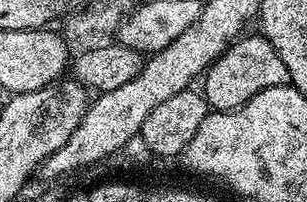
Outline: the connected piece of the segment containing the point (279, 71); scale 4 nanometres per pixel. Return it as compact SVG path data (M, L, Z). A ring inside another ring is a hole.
M248 33L230 43L227 51L202 75L201 93L212 111L236 110L253 100L257 92L290 83L289 68L285 68L281 56L277 56L277 48L273 48L273 44L262 33L254 33Z

